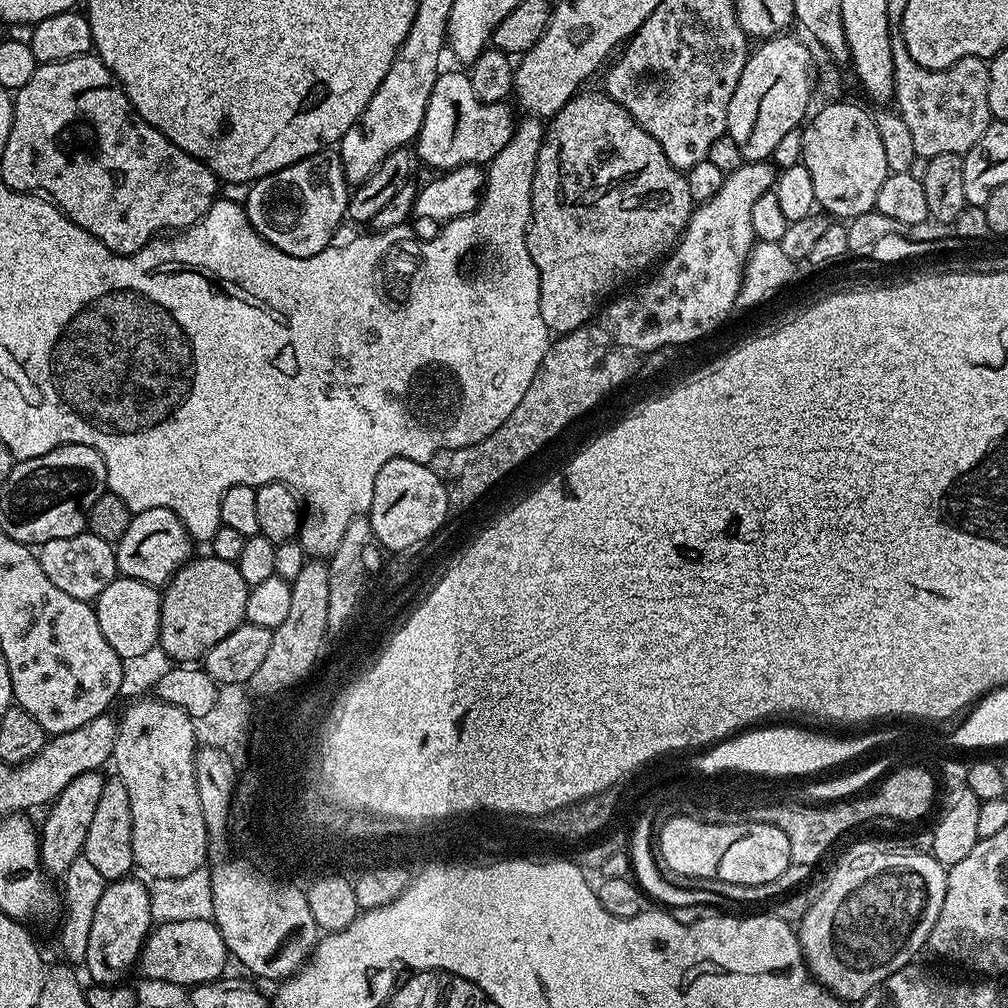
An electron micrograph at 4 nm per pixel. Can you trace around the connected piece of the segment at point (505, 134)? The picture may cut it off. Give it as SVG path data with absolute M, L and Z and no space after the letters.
M441 71L440 77L436 79L430 90L430 102L426 102L426 114L422 118L420 132L414 141L414 152L419 163L421 160L422 163L436 168L432 170L447 170L463 164L487 165L500 153L502 146L510 142L512 137L514 119L512 120L512 112L507 106L508 104L504 102L487 104L480 101L474 94L470 76L463 71L462 73Z

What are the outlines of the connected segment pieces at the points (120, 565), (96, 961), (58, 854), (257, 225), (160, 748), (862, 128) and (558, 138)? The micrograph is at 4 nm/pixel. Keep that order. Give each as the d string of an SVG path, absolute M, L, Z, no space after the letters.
M155 508L135 513L126 527L126 532L114 547L116 571L120 576L129 576L138 582L164 586L182 565L188 563L193 555L194 541L188 535L186 526L178 518L178 514L165 508Z
M143 879L114 880L105 886L105 892L95 907L94 922L91 923L90 938L87 939L86 956L83 963L93 985L119 985L127 981L128 971L133 971L139 961L144 941L154 927L151 914L149 885Z
M103 771L78 774L62 794L53 800L47 809L48 817L38 828L40 837L40 867L52 878L63 878L67 870L73 865L74 858L78 858L84 851L86 833L90 830L90 822L98 810L98 802L102 799L102 790L106 779Z
M321 150L278 170L273 176L255 181L247 192L246 211L257 234L291 256L313 256L333 243L332 235L335 234L340 219L345 219L348 210L350 185L344 179L344 167L339 155L332 150Z
M136 698L131 701L132 704L124 712L124 717L119 717L116 726L116 741L112 747L111 763L116 764L115 775L122 782L122 786L126 786L126 794L130 794L130 818L132 819L132 841L134 842L134 865L137 869L141 868L145 872L143 875L148 878L158 879L176 879L184 878L188 874L193 874L199 868L205 867L208 856L208 848L210 849L210 841L208 839L208 831L206 830L206 822L202 818L202 802L198 798L198 782L196 781L196 754L198 751L198 743L196 744L196 734L198 738L198 728L194 725L193 717L186 714L186 710L182 710L173 704L167 704L155 698Z
M828 104L814 116L803 129L802 162L806 170L810 170L817 205L829 217L844 222L854 219L858 214L873 211L878 190L889 174L885 147L882 146L873 113L856 104Z
M600 90L597 92L581 91L573 96L570 102L566 102L566 106L562 106L562 110L558 110L555 116L547 121L544 141L538 150L538 162L534 170L534 186L532 187L532 221L528 223L527 231L530 258L534 258L534 264L538 266L540 275L542 320L546 322L549 333L563 334L585 327L591 321L588 319L596 311L596 315L601 311L605 301L617 289L629 283L627 280L631 276L646 271L651 264L659 265L679 244L681 236L684 235L684 228L687 227L688 220L692 216L693 207L694 201L690 198L687 175L672 165L670 158L666 158L662 146L658 146L658 142L654 138L650 138L650 134L646 134L646 130L642 130L642 126L638 126L634 117L618 102L614 102Z

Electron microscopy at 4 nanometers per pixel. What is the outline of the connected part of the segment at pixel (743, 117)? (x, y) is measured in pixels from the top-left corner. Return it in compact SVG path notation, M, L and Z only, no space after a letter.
M792 34L765 39L761 43L764 45L749 55L742 78L738 78L734 98L730 98L726 135L734 138L748 162L767 161L778 141L790 134L790 130L800 128L809 115L812 76L808 71L812 68L812 56L802 41L788 35Z

